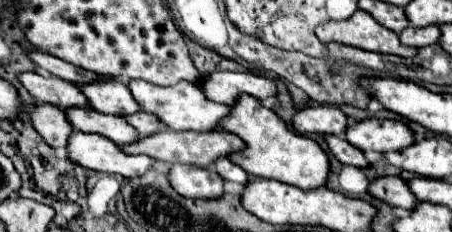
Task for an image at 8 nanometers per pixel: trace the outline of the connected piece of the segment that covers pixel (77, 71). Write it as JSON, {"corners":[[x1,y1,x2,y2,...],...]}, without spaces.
{"corners":[[32,50,28,56,30,56,30,60,36,66,48,70,50,74,54,74,54,76,66,80,66,82,72,82,72,84,78,84,80,86,80,84,90,84,90,82,100,80,100,76,94,76,92,72,86,72,84,68,78,68,74,64,68,64,68,62,64,62,60,58,54,58,50,54,44,54,40,50]]}

